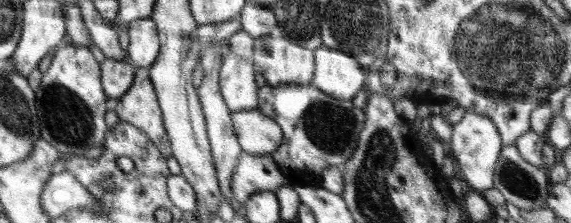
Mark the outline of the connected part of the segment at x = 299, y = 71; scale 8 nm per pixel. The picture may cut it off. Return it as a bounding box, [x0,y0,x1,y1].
[251,33,314,87]

